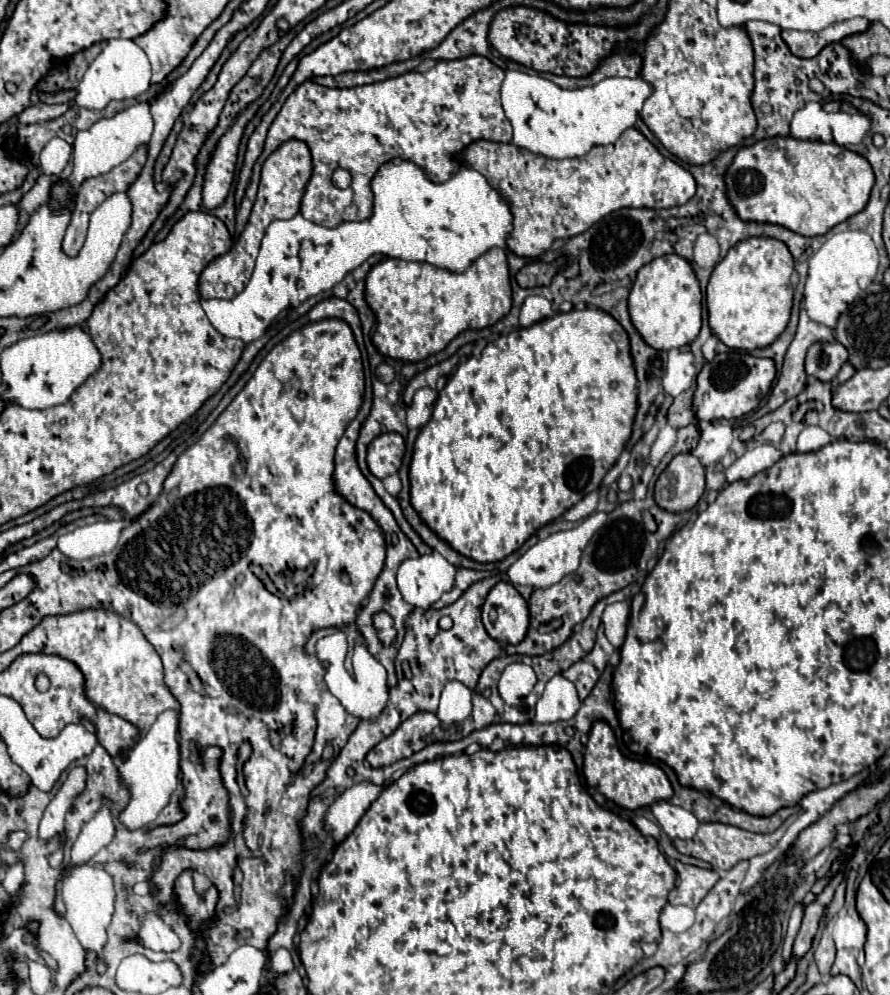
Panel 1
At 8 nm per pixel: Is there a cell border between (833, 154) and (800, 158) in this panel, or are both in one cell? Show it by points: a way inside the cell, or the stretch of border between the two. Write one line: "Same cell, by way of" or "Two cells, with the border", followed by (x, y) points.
Same cell, by way of (831, 149)

